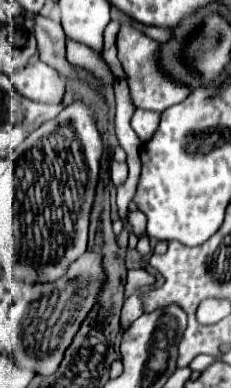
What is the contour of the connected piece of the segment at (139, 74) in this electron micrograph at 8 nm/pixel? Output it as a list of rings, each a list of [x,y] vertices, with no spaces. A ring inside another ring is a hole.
[[[121,26],[119,34],[117,34],[117,50],[119,50],[119,60],[129,76],[129,90],[131,90],[131,98],[133,104],[137,108],[145,108],[145,110],[155,110],[155,112],[163,112],[165,108],[183,102],[189,96],[189,88],[183,88],[179,84],[175,84],[171,78],[167,78],[159,66],[157,66],[157,50],[159,50],[159,42],[147,38],[145,34],[141,34],[139,30],[131,28],[131,26]]]

